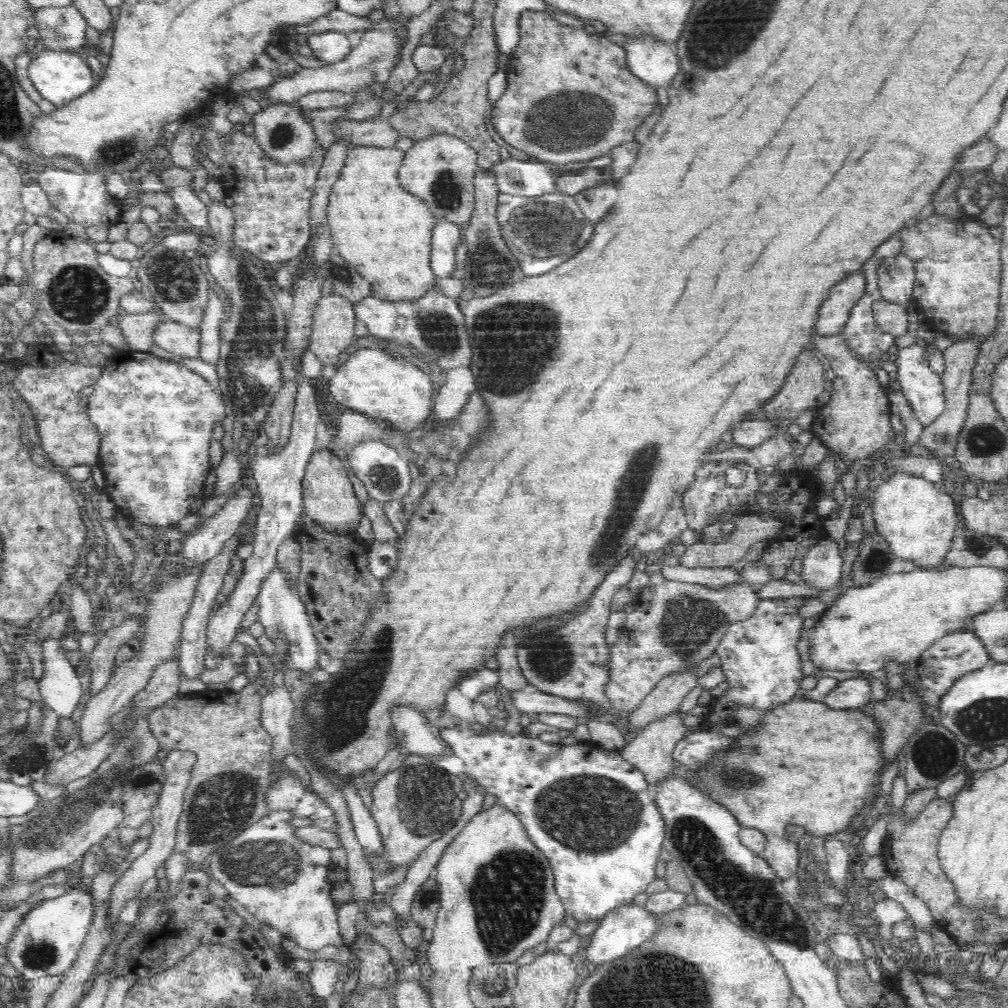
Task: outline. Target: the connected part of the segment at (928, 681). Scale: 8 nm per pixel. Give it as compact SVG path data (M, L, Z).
M970 627L942 636L930 648L924 650L917 659L917 672L922 686L935 692L937 698L940 698L948 692L948 688L952 688L958 677L964 676L966 672L974 672L989 663L991 661L983 640L980 640Z

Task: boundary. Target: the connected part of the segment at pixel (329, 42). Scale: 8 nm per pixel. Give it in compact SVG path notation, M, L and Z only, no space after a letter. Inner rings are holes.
M334 30L312 34L307 42L312 50L311 56L319 58L324 65L342 62L353 49L345 34Z

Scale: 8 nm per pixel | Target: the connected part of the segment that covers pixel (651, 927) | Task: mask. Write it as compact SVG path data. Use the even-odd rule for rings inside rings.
M634 903L612 909L606 916L602 916L600 924L597 925L590 938L592 942L590 942L590 948L586 950L588 960L594 964L612 962L614 958L620 958L628 950L634 950L634 948L648 941L657 930L656 915Z

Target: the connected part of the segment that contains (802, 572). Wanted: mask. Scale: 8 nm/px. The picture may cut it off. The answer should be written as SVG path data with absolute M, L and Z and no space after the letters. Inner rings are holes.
M832 540L822 541L807 550L797 572L803 580L802 584L830 590L841 580L843 562L837 543Z

